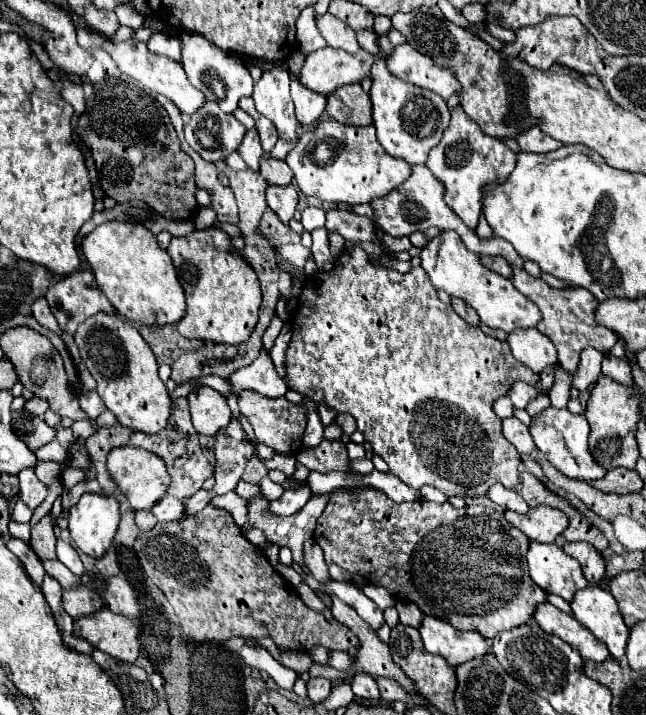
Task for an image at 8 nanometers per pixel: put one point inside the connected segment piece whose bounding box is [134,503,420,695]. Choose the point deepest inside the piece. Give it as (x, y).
(212, 575)

